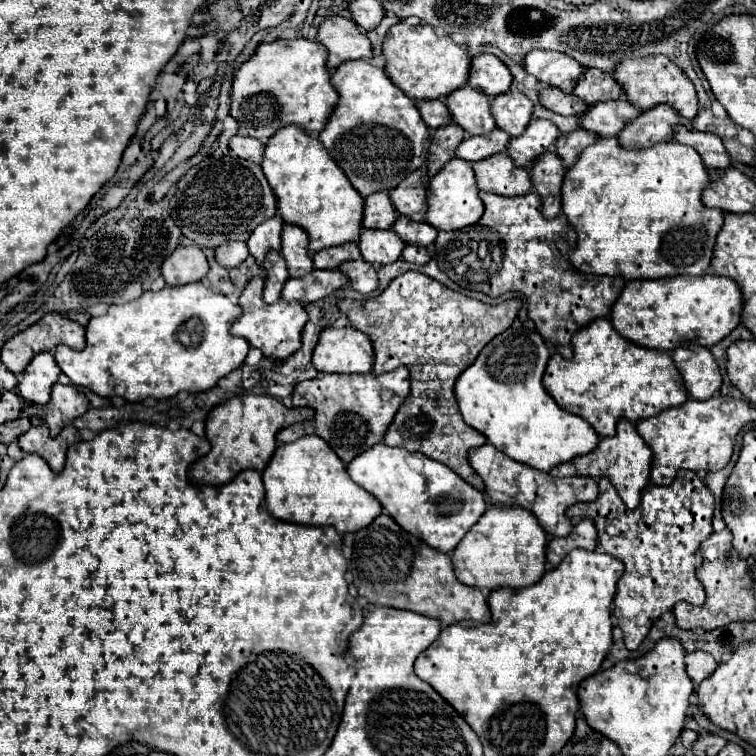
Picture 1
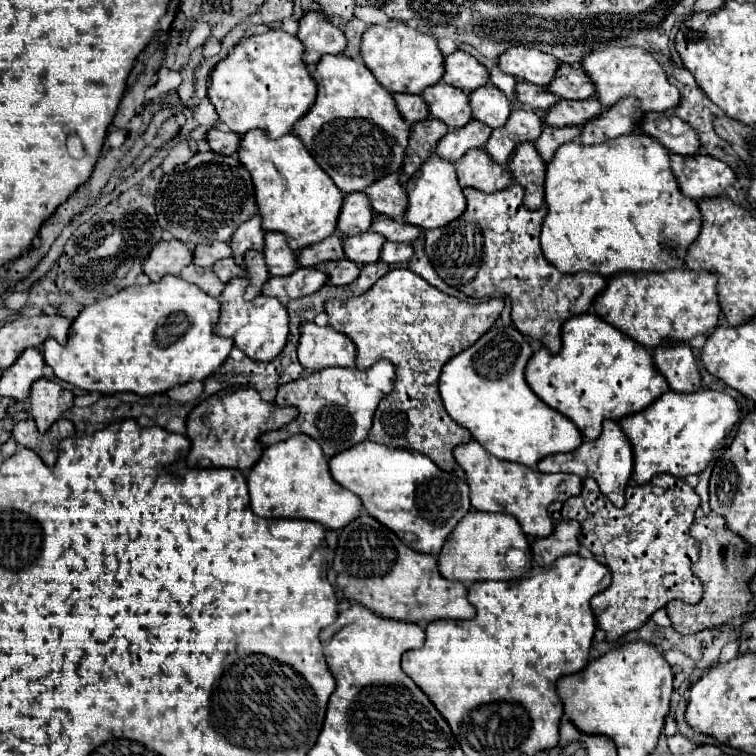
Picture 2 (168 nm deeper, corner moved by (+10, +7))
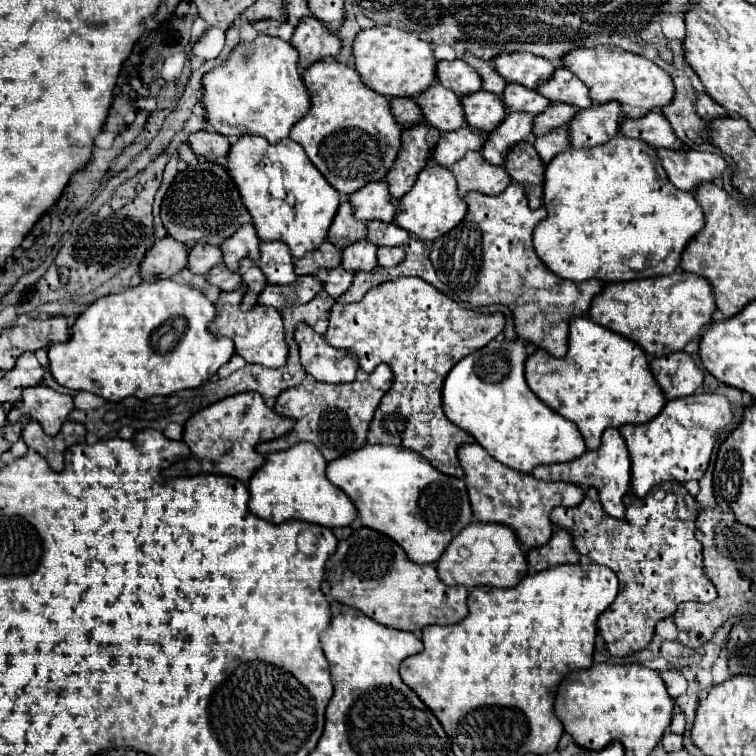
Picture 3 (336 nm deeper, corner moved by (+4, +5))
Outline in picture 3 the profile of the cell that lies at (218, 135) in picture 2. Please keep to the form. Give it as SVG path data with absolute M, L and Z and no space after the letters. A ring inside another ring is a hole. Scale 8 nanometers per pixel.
M200 130L188 136L188 146L196 156L206 158L208 162L222 162L230 150L230 140L222 134Z

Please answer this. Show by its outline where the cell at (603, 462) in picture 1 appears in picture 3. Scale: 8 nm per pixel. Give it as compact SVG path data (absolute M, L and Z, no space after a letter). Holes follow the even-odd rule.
M608 428L602 434L602 446L598 450L588 450L580 458L564 464L548 464L548 466L538 466L532 472L534 478L546 480L546 482L570 482L580 488L596 488L600 500L604 502L604 512L612 518L624 518L624 504L622 496L630 488L630 456L626 450L626 442L620 436L616 428Z

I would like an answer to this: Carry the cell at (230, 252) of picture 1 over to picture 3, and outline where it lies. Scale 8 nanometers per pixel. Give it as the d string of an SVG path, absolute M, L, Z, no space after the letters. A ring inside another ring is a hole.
M198 242L198 246L192 246L188 252L188 270L192 274L208 274L214 264L222 262L222 250L218 246L206 246L204 242Z

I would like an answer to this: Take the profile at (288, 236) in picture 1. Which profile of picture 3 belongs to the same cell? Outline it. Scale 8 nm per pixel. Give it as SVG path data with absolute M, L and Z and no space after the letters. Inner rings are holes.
M262 242L258 266L264 272L268 284L290 284L296 280L294 262L284 242Z

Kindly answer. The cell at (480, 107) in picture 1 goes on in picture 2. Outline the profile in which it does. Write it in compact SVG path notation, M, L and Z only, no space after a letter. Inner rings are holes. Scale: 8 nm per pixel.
M438 82L426 88L422 92L422 98L426 100L430 114L442 120L448 128L460 128L472 120L470 96L460 88Z

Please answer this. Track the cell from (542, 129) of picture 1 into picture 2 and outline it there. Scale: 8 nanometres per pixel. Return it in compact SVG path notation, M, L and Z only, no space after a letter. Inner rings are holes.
M514 110L508 118L508 124L496 128L486 142L484 150L494 162L506 166L514 148L522 142L534 142L542 132L542 120L532 110Z

